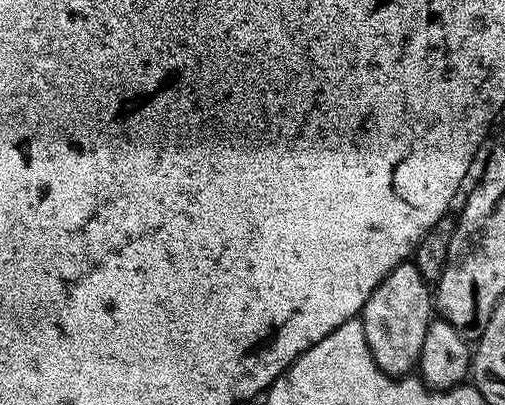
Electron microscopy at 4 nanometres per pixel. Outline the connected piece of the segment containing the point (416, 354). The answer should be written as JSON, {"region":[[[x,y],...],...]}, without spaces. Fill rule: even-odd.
{"region":[[[413,263],[394,267],[365,303],[362,320],[374,363],[391,377],[409,376],[417,368],[427,327],[434,320],[434,293],[418,267]]]}

